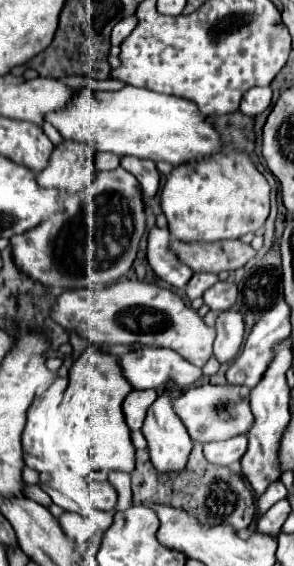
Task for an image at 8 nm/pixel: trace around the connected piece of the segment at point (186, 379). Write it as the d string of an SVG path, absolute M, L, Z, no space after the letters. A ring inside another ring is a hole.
M146 346L136 352L122 354L118 362L124 378L136 390L164 388L166 384L186 388L202 376L200 368L196 368L170 348Z

